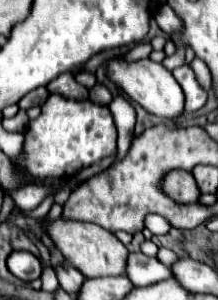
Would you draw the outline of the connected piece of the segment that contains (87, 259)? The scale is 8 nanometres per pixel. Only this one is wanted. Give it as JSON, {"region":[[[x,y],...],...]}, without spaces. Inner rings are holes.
{"region":[[[51,221],[45,231],[51,235],[55,245],[59,247],[61,255],[75,267],[79,269],[85,277],[95,279],[95,277],[113,277],[113,275],[125,275],[127,269],[127,257],[129,251],[127,247],[109,231],[101,229],[95,223],[79,223],[79,221]]]}

